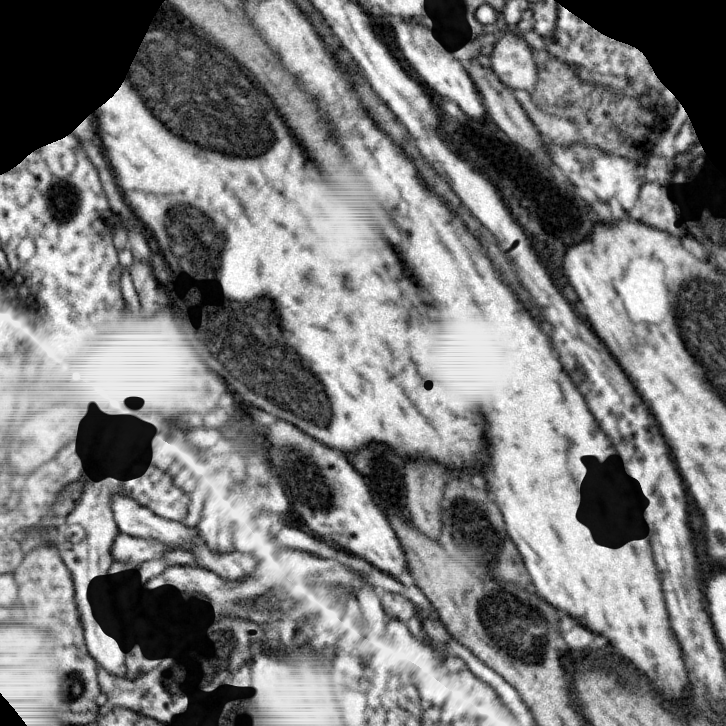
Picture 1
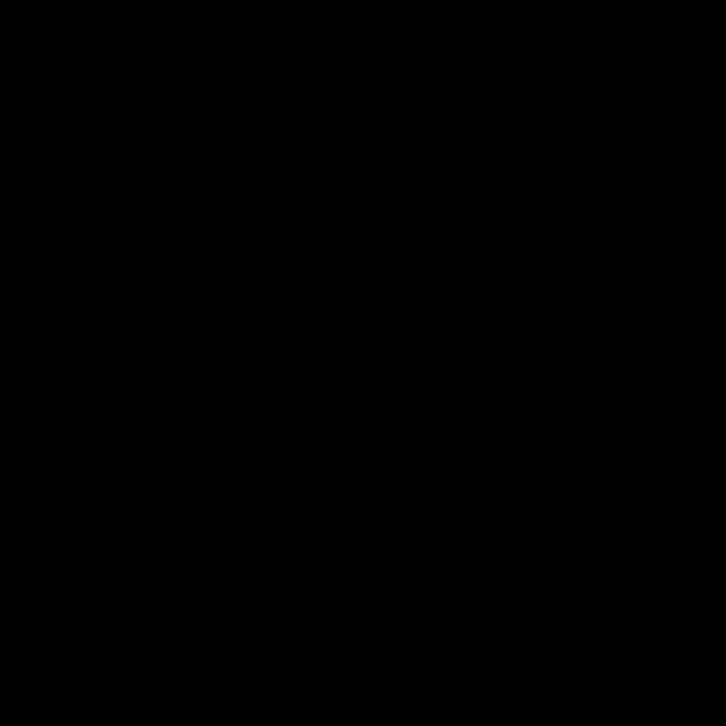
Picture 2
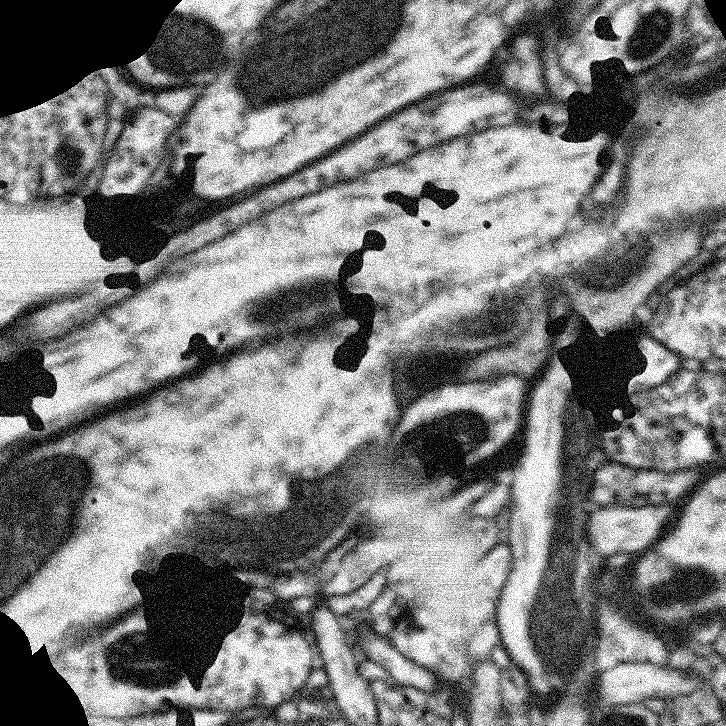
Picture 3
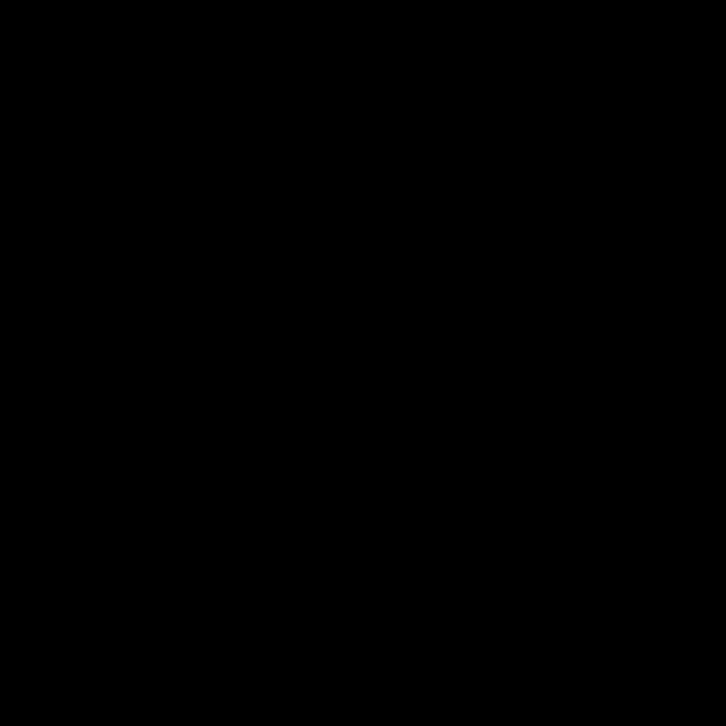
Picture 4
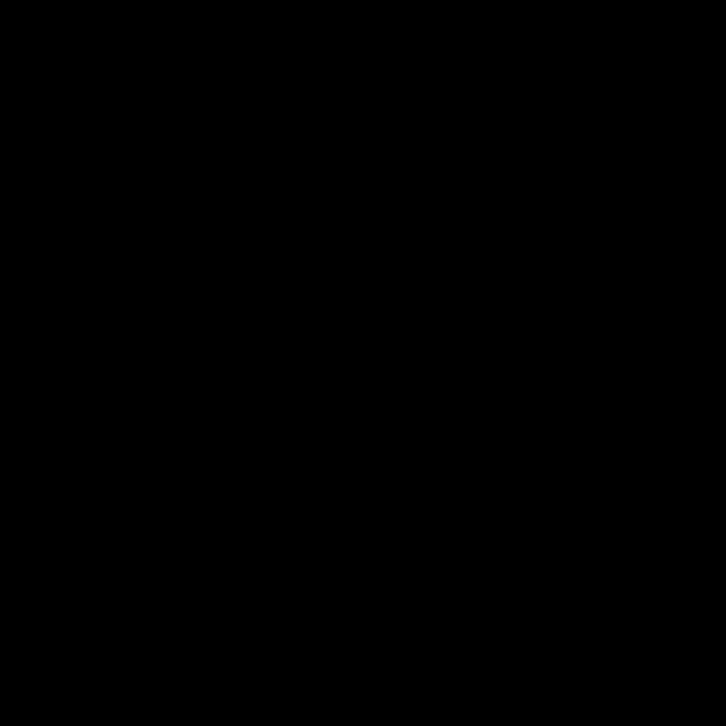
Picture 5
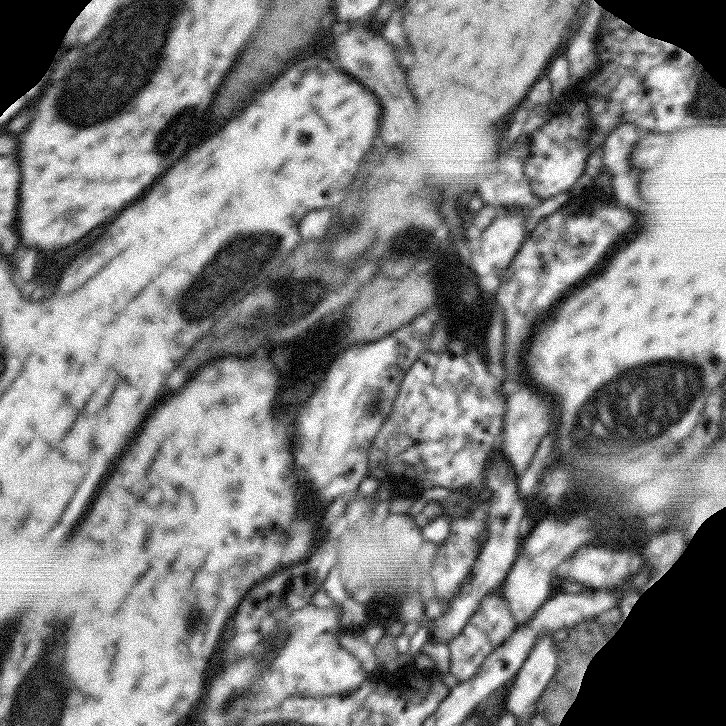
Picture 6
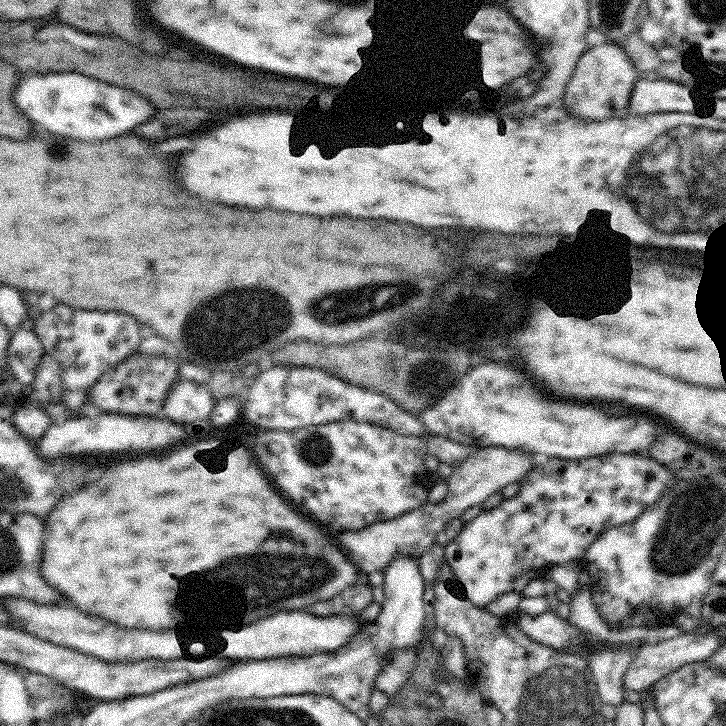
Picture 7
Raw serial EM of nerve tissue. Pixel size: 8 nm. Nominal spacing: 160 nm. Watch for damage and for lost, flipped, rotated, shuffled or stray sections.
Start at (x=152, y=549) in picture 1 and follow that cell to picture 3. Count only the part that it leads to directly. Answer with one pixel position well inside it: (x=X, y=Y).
(x=484, y=694)

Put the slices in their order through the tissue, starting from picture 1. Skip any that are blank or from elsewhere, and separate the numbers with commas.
1, 3, 6, 7

